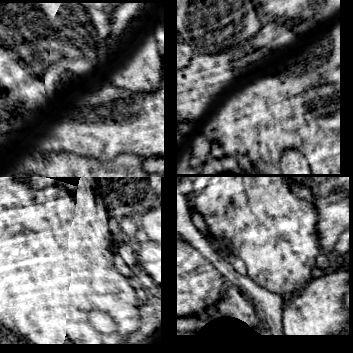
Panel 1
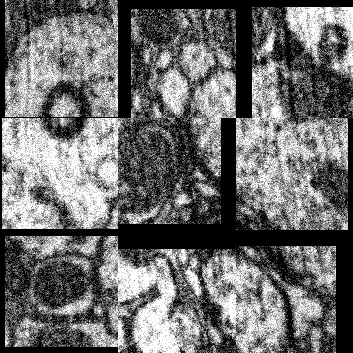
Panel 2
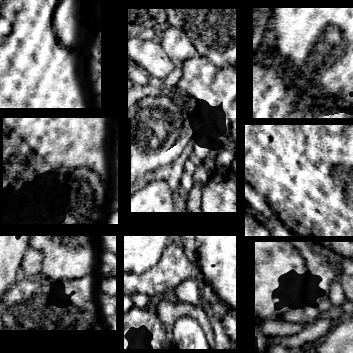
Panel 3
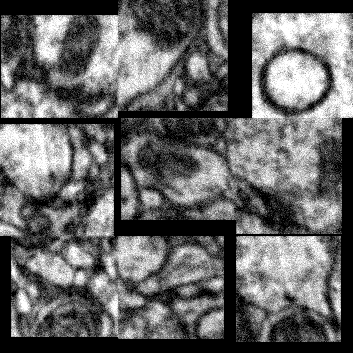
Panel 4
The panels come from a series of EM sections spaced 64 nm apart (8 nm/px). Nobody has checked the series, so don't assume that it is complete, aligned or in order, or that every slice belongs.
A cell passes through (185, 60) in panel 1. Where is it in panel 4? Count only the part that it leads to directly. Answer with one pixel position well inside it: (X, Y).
(77, 257)

